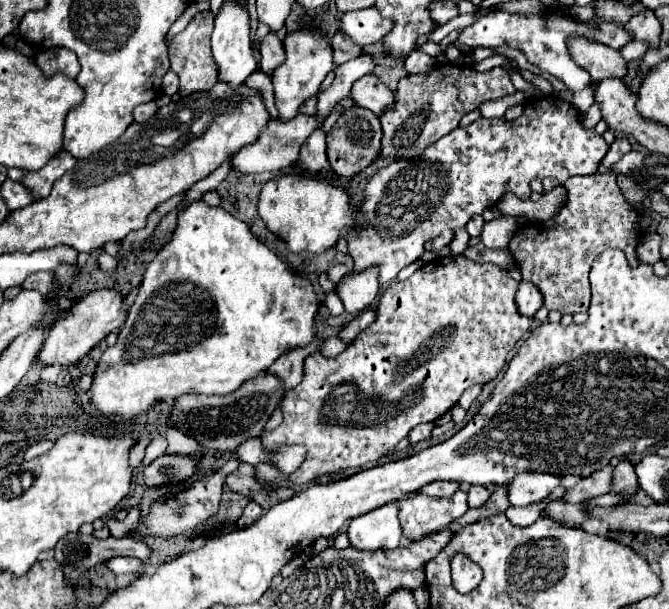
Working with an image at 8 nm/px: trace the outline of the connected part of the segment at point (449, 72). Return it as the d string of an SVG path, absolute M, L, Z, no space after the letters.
M436 64L428 74L408 74L398 82L394 92L394 106L380 114L382 124L382 152L380 156L388 162L398 158L416 158L434 144L438 138L454 130L460 118L476 110L482 102L504 98L514 94L516 88L504 68L492 68L488 72L478 72L466 64Z

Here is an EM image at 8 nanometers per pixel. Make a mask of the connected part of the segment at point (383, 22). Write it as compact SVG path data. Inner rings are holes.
M376 8L368 10L356 10L356 12L346 12L342 16L342 34L352 38L354 44L366 46L382 40L386 32L390 30L390 20L386 20Z

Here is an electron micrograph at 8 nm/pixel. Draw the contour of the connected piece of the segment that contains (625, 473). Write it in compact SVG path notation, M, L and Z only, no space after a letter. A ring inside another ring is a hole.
M622 460L616 468L614 468L614 486L612 490L614 492L626 492L628 498L634 496L638 488L638 482L636 482L636 474L634 474L634 464L628 462L628 460Z

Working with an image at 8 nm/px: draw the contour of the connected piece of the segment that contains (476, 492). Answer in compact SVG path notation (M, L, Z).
M470 484L466 492L468 492L468 506L470 506L470 508L482 506L482 504L490 498L490 492L488 492L484 486L474 486L474 484Z

